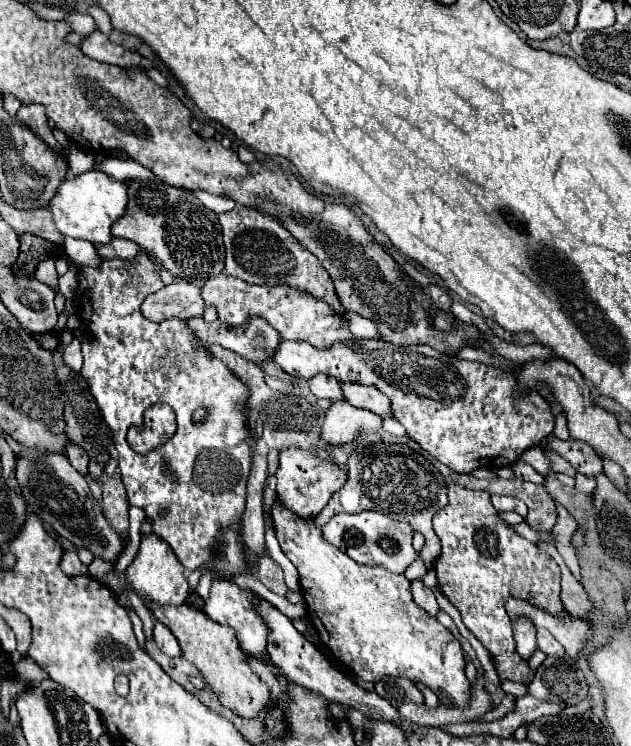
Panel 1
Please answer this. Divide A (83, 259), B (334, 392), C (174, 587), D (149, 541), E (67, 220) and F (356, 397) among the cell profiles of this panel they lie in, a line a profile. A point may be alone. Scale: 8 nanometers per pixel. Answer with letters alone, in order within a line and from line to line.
A
B
C D
E
F

